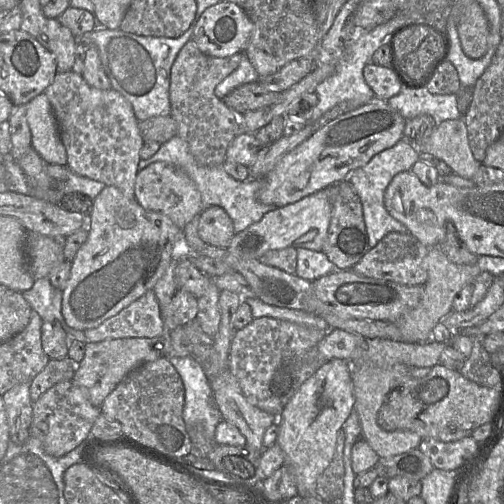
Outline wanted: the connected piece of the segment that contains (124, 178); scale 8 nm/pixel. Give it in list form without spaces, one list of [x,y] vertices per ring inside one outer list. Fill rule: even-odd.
[[[74,71],[57,72],[53,82],[44,93],[48,97],[57,120],[60,138],[67,153],[68,168],[79,176],[102,182],[106,186],[114,186],[127,198],[135,199],[134,184],[144,141],[140,135],[139,121],[130,102],[113,88],[100,90],[90,86],[82,75]]]

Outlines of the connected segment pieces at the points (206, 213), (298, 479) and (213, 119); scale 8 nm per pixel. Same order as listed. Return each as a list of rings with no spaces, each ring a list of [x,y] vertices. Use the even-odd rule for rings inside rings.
[[[219,206],[205,207],[199,214],[197,232],[204,243],[227,248],[234,236],[233,221]]]
[[[336,358],[321,365],[299,387],[278,416],[276,443],[284,454],[284,465],[294,478],[299,496],[317,496],[317,479],[333,460],[338,432],[354,410],[354,404],[352,365]]]
[[[190,39],[172,64],[169,86],[170,116],[177,124],[177,135],[187,143],[190,154],[201,166],[222,166],[226,160],[227,148],[233,139],[240,133],[250,133],[240,131],[239,116],[214,94],[215,87],[238,67],[244,55],[245,53],[237,53],[224,58],[211,57],[203,54]]]

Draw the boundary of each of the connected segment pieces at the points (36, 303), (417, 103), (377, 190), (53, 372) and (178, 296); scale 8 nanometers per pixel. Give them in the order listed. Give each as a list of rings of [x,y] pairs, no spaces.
[[[49,278],[35,279],[32,288],[22,292],[22,295],[43,321],[60,323],[69,338],[86,343],[84,331],[66,324],[61,311],[62,290],[55,288]]]
[[[402,86],[400,92],[386,102],[406,120],[428,115],[438,125],[445,120],[461,118],[456,94],[431,94],[426,87],[412,89]]]
[[[401,139],[391,148],[373,156],[366,165],[354,170],[347,178],[347,181],[351,184],[362,203],[370,249],[375,247],[390,232],[408,232],[406,226],[393,218],[386,210],[384,206],[384,192],[396,174],[411,170],[412,166],[419,161],[419,153],[416,146],[406,139]]]
[[[68,357],[61,360],[50,359],[44,369],[30,382],[30,399],[34,403],[53,385],[72,380],[76,364]]]
[[[181,288],[177,289],[170,304],[160,312],[165,333],[196,319],[198,312],[197,300],[190,292]]]

